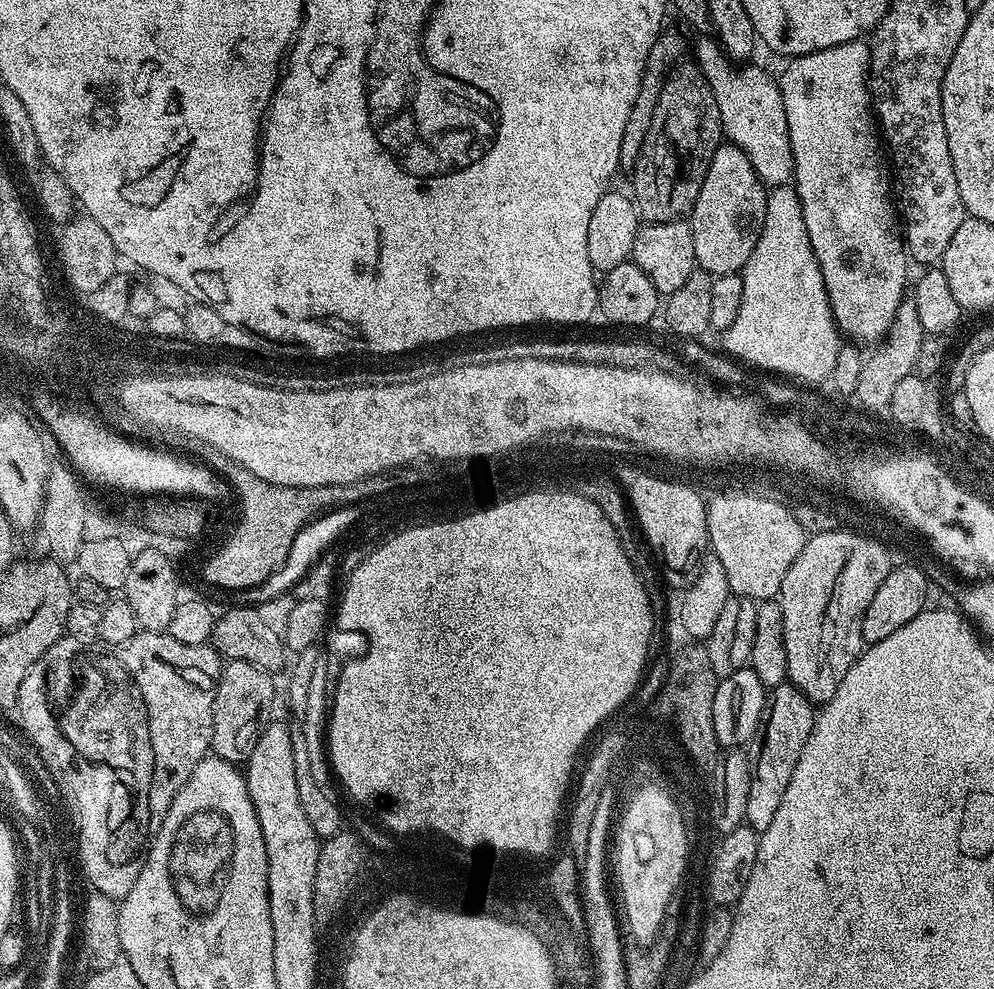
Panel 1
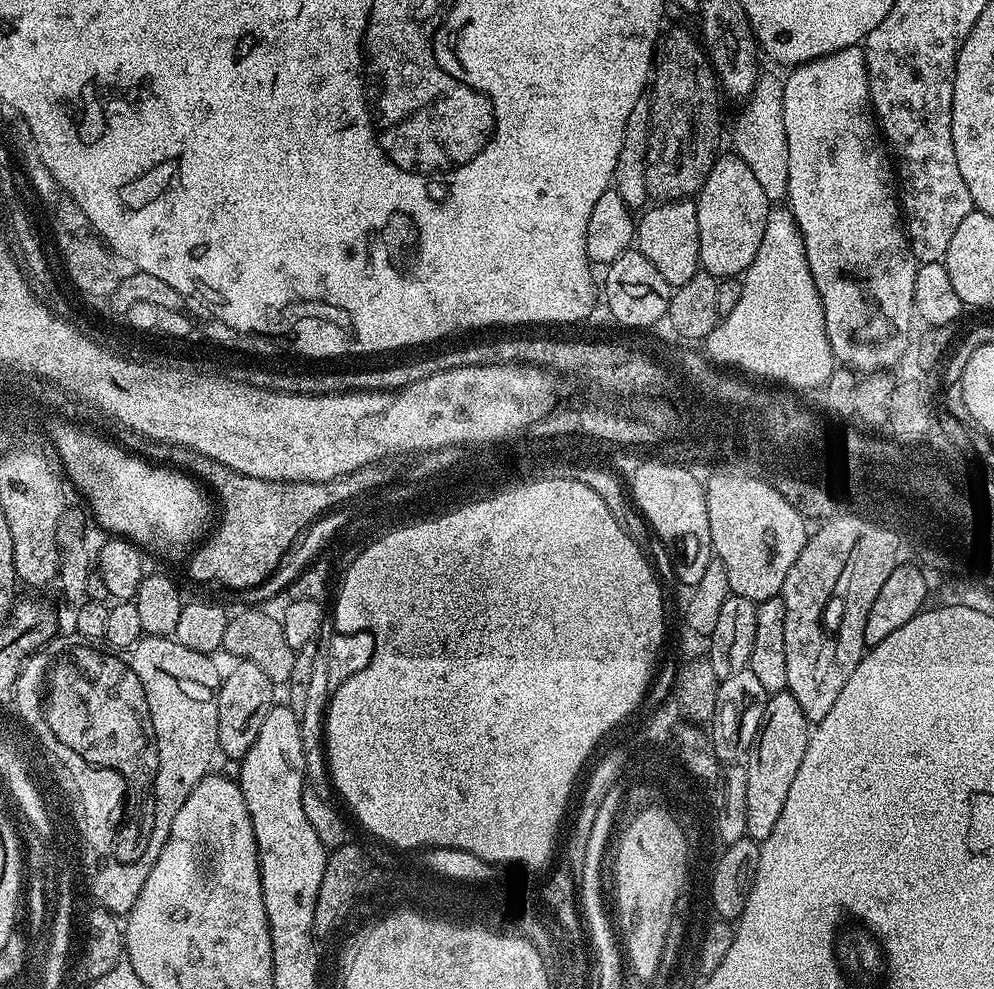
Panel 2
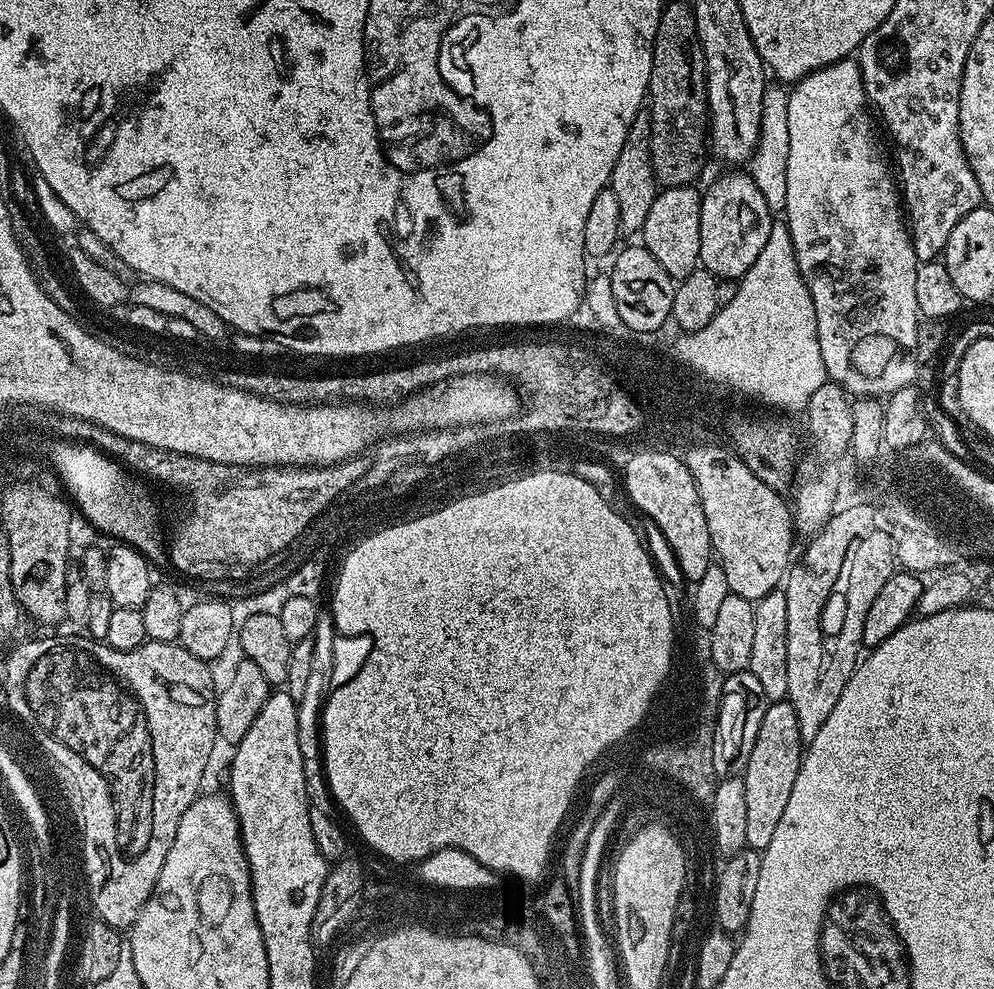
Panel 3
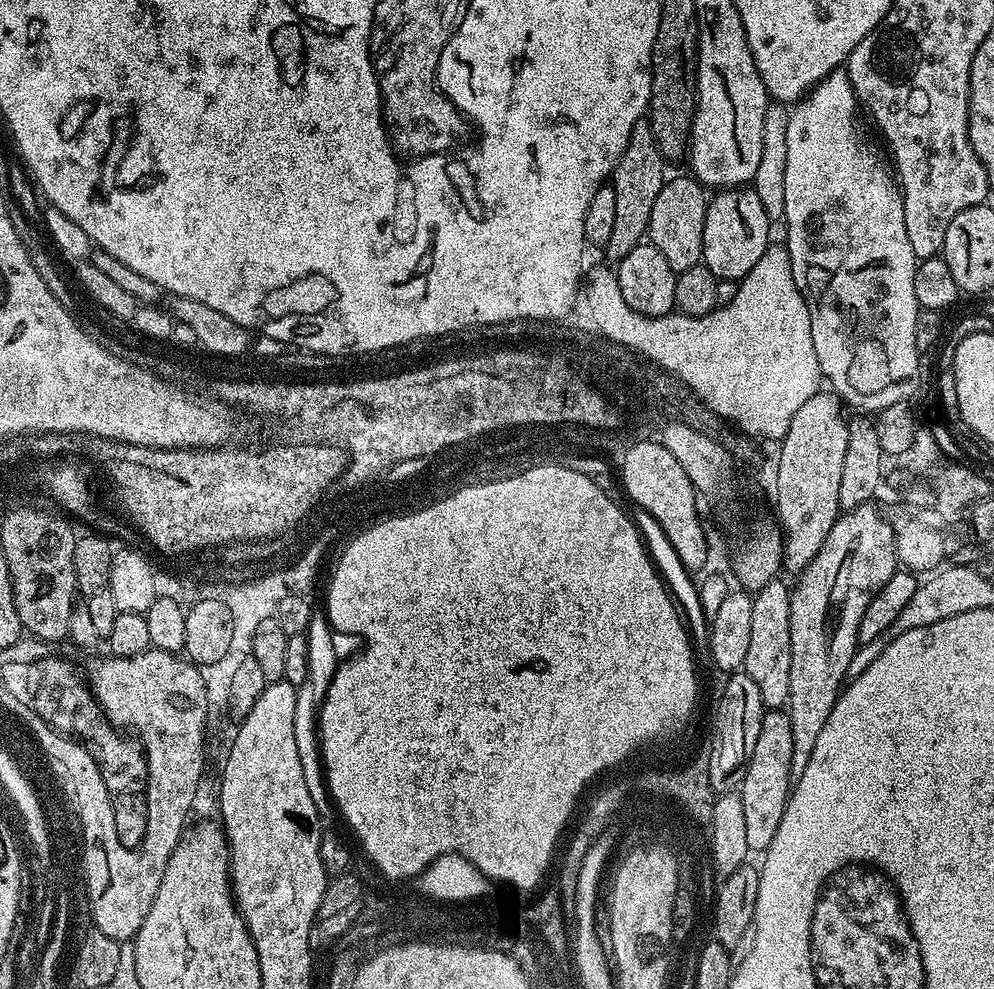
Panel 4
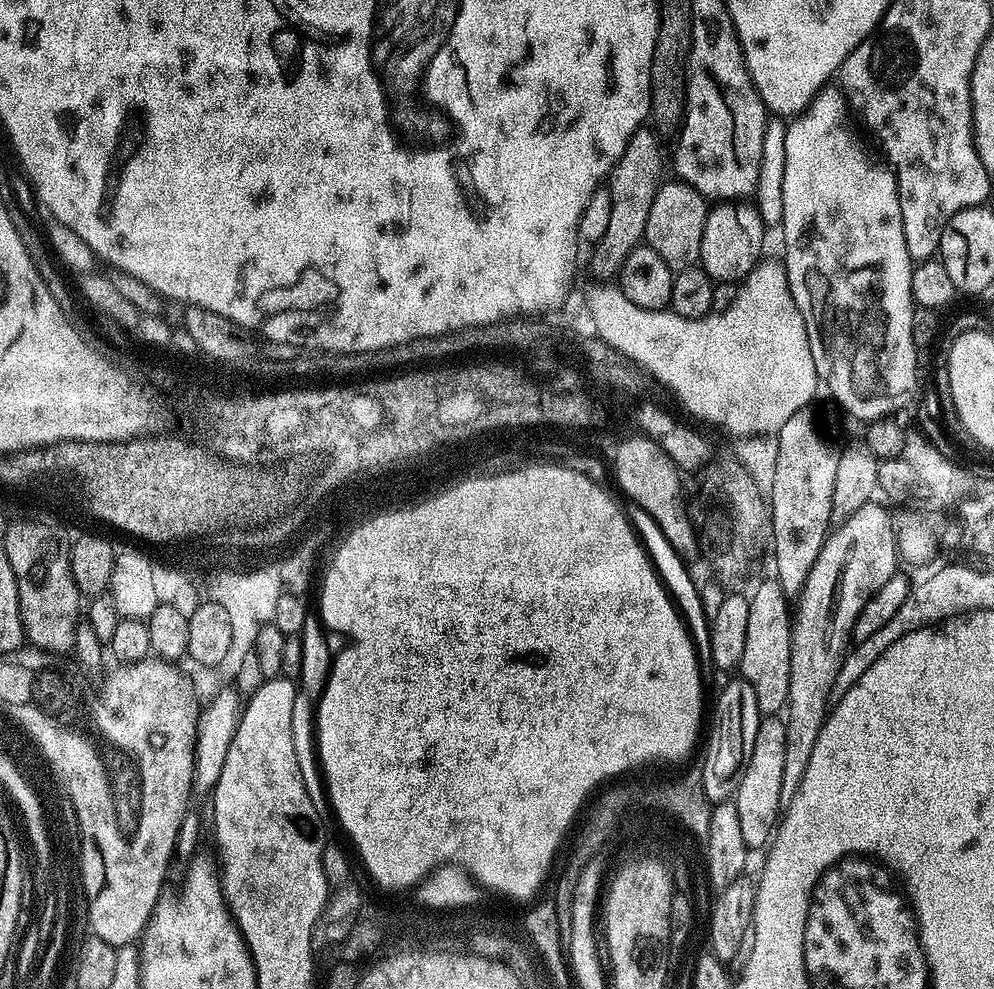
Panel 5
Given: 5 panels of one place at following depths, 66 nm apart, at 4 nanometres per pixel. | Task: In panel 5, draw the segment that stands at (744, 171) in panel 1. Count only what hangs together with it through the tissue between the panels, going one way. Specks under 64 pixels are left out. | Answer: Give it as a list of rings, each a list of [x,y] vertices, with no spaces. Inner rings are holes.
[[[720,202],[709,211],[706,218],[706,230],[702,230],[702,250],[698,261],[699,267],[713,282],[736,284],[752,273],[752,269],[760,263],[762,253],[760,247],[764,244],[766,229],[762,218],[756,213],[755,207],[748,202]]]

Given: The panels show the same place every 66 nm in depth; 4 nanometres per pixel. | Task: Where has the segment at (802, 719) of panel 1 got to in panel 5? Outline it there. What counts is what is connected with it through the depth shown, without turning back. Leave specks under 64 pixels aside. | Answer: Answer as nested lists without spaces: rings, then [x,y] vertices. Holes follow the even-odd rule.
[[[779,715],[763,717],[758,726],[758,734],[754,734],[754,750],[750,754],[746,774],[742,774],[742,782],[736,787],[734,797],[742,838],[749,850],[760,847],[763,849],[773,839],[778,827],[778,821],[782,816],[780,795],[782,794],[782,765],[785,754],[785,721]]]

